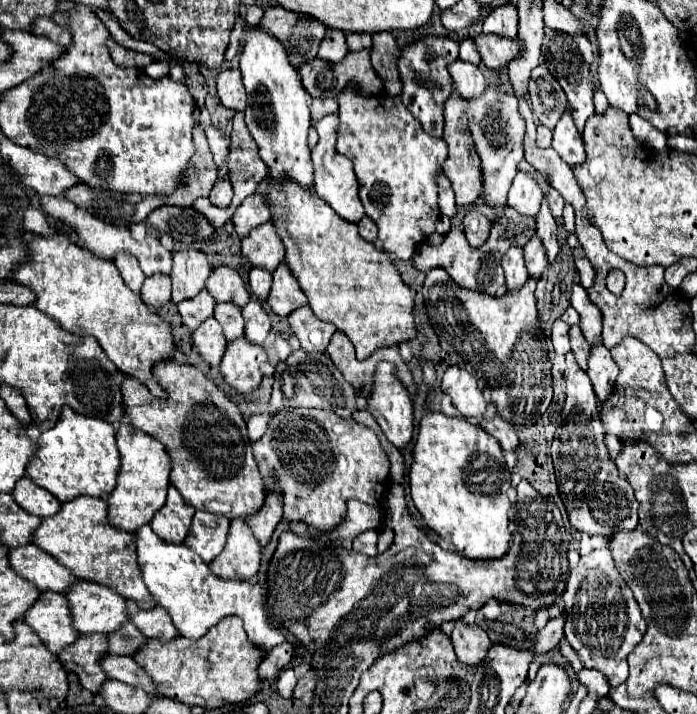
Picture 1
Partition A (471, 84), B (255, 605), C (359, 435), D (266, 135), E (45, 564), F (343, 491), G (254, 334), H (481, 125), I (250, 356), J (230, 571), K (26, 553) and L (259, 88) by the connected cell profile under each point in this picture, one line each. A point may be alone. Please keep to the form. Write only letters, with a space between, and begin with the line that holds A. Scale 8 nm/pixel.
A
B
C F
D L
E K
G
H
I
J

